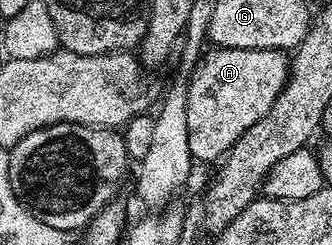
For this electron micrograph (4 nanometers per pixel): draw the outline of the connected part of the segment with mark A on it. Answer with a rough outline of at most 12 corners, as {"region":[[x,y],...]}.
{"region":[[207,49],[187,81],[189,154],[221,159],[287,84],[279,53]]}

